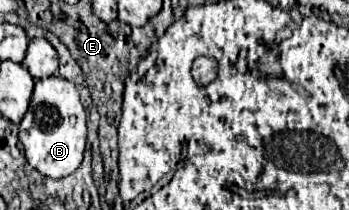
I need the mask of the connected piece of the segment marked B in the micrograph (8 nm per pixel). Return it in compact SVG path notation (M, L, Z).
M62 76L36 80L30 108L20 122L20 142L28 164L48 178L64 178L80 168L86 148L86 112L74 82Z

